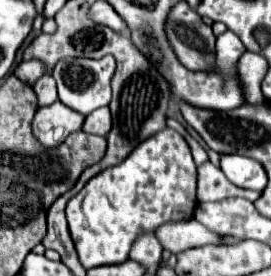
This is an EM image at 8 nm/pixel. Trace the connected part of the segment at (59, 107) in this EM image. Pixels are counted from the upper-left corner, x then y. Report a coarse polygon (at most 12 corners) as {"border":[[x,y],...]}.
{"border":[[57,100],[37,110],[33,134],[45,146],[81,130],[83,114]]}

